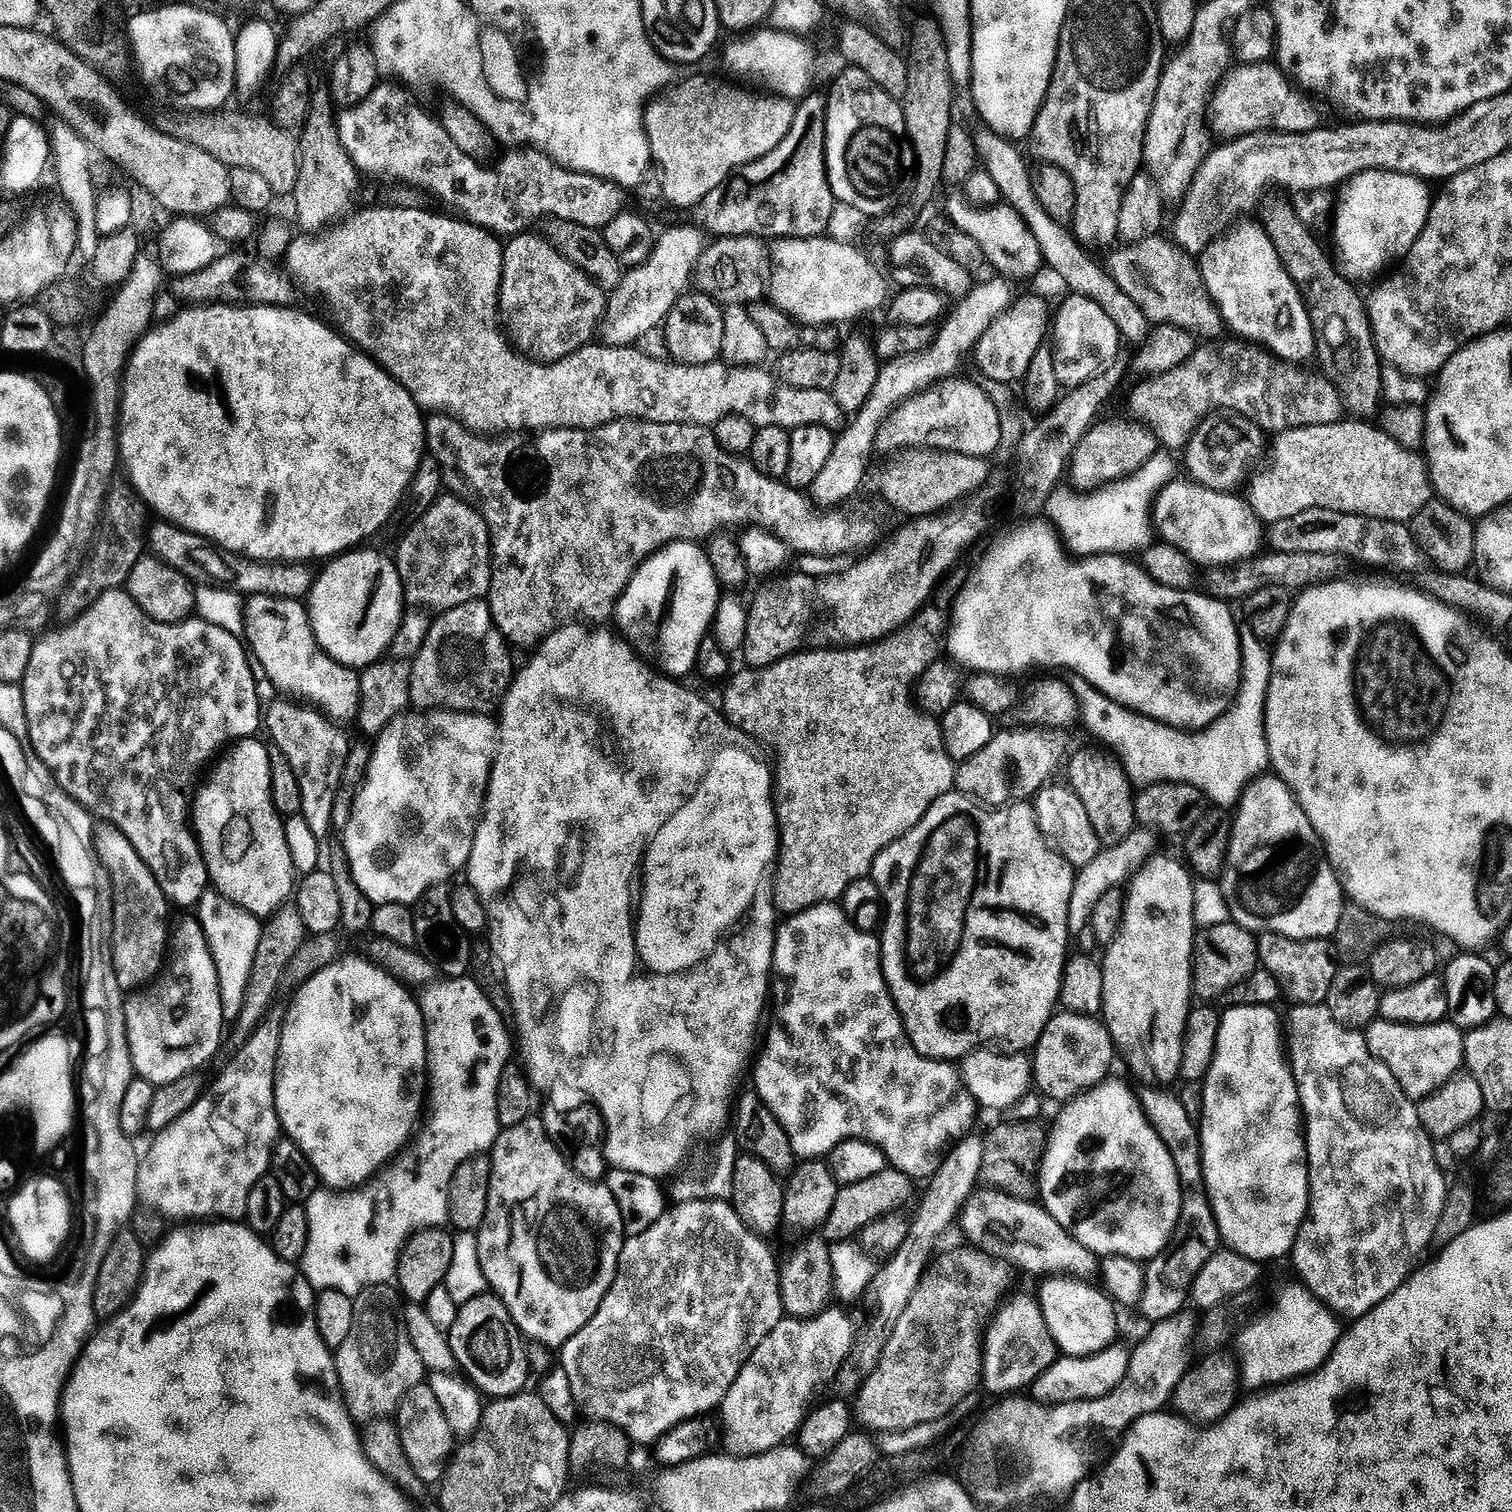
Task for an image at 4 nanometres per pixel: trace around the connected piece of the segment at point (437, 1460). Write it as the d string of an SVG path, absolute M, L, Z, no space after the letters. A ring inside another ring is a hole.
M422 1382L409 1390L406 1398L402 1398L400 1411L396 1413L394 1423L400 1430L402 1450L406 1450L406 1458L410 1458L418 1478L426 1486L439 1485L448 1468L448 1461L454 1455L454 1433L431 1383Z

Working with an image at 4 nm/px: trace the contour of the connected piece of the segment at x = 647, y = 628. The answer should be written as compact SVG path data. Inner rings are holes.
M673 542L654 553L634 574L622 598L616 603L615 627L645 661L651 662L669 678L684 678L697 667L705 647L704 635L709 635L716 619L716 609L722 599L722 585L708 561L707 551L696 542Z

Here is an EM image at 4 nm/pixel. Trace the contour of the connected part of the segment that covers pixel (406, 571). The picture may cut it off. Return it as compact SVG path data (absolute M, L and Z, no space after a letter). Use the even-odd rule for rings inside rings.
M443 494L424 513L420 516L420 521L405 534L400 540L400 549L394 552L394 559L396 562L396 568L400 571L400 578L404 581L406 589L406 600L409 605L415 606L420 610L429 610L433 608L433 613L439 614L442 612L449 612L452 608L462 606L466 602L471 600L478 600L488 595L488 588L492 585L492 540L488 536L488 527L482 517L480 517L479 511L473 505L467 504L464 500L461 500L458 496L451 494Z

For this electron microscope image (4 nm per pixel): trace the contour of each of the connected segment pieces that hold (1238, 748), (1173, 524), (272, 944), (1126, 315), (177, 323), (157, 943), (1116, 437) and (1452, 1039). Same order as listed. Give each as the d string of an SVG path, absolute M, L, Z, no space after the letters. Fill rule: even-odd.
M1081 683L1075 689L1078 701L1078 716L1084 724L1104 743L1109 744L1119 761L1124 766L1125 776L1133 785L1145 786L1156 783L1184 783L1194 786L1202 792L1208 800L1212 799L1220 808L1235 809L1244 796L1244 789L1253 780L1265 775L1269 771L1268 739L1264 729L1264 712L1260 706L1254 704L1254 730L1213 730L1212 727L1199 730L1185 730L1174 728L1170 724L1161 724L1159 720L1152 720L1149 716L1142 716L1139 712L1131 712L1116 704L1106 694L1102 694L1091 684Z
M1180 479L1165 485L1154 501L1152 519L1163 543L1184 552L1196 566L1233 565L1261 551L1266 528L1247 499L1239 500L1231 491L1215 492L1191 479Z
M285 906L263 925L264 933L258 942L258 954L254 954L254 966L250 970L250 982L246 986L246 1002L242 1006L240 1016L234 1021L236 1028L232 1032L233 1049L239 1050L251 1038L258 1025L272 1011L272 1005L277 1003L278 993L284 975L294 956L301 950L304 942L310 936L298 910L294 906Z
M981 128L975 131L976 151L979 159L982 161L985 171L988 171L993 179L998 182L1001 195L1005 197L1016 194L1028 200L1014 200L1012 206L1020 212L1020 215L1027 222L1031 233L1038 241L1039 249L1042 250L1045 265L1070 288L1073 295L1090 297L1091 300L1098 302L1104 310L1110 314L1110 320L1119 328L1121 339L1128 341L1133 346L1140 346L1148 340L1152 325L1147 316L1143 313L1138 304L1116 284L1109 271L1100 265L1083 249L1083 243L1079 241L1073 231L1064 224L1054 222L1046 214L1041 203L1030 198L1032 174L1026 170L1023 158L1017 148L1011 141L1004 139L1003 136L989 128Z
M202 304L202 305L199 305L199 306L188 306L188 307L185 307L185 308L184 308L184 309L183 309L183 310L181 310L181 311L179 311L179 312L177 312L177 314L176 314L176 316L175 316L175 317L173 317L173 319L172 319L172 320L165 320L165 321L163 321L163 322L160 322L160 323L157 323L157 324L156 324L156 325L155 325L155 327L153 327L153 328L152 328L152 329L151 329L151 330L149 330L149 332L148 332L148 333L146 333L146 334L145 334L145 335L144 335L144 337L142 337L142 338L141 338L141 339L140 339L140 340L139 340L139 342L137 342L137 343L136 343L136 348L135 348L135 350L134 350L134 351L133 351L133 352L132 352L132 357L131 357L131 358L130 358L130 359L128 359L128 366L127 366L127 368L125 368L125 369L124 369L124 383L123 383L123 385L122 385L122 391L121 391L121 394L120 394L120 431L119 431L119 433L118 433L118 439L119 439L119 442L120 442L120 459L121 459L121 461L122 461L122 468L123 468L123 471L125 471L125 470L126 470L126 471L128 471L128 480L129 480L129 481L128 481L128 480L127 480L127 483L128 483L128 484L129 484L129 485L130 485L130 487L131 487L131 489L132 489L132 491L133 491L133 492L135 492L135 493L136 493L136 495L137 495L137 496L139 496L139 497L140 497L140 499L141 499L141 500L143 500L143 501L144 501L144 503L145 503L145 505L147 505L147 507L148 507L148 508L149 508L149 509L151 509L151 511L152 511L152 508L153 508L153 510L154 510L154 511L156 511L156 512L157 512L157 514L158 514L158 515L160 515L160 516L158 516L158 517L159 517L159 519L160 519L160 520L161 520L161 521L164 521L164 522L167 522L167 523L170 523L170 524L175 524L175 525L176 525L176 527L177 527L177 528L185 528L185 529L186 529L186 530L187 530L187 532L193 532L193 533L194 533L194 534L198 534L198 535L199 535L199 536L201 536L201 537L202 537L202 538L206 538L206 539L207 539L207 540L208 540L208 543L209 543L209 544L211 544L211 545L213 545L213 546L215 546L215 547L217 547L217 548L219 548L219 549L221 549L221 550L223 550L223 551L225 551L225 552L235 552L235 553L236 553L236 555L238 555L238 556L248 556L248 557L249 557L249 559L251 559L251 560L263 560L263 561L265 561L265 562L313 562L313 561L312 561L312 560L320 560L320 561L319 561L319 562L324 562L324 561L327 561L327 560L328 560L328 559L329 559L329 558L335 558L335 557L337 557L337 556L339 556L339 555L341 555L341 554L343 554L343 553L345 553L345 552L347 552L347 551L349 551L349 550L352 550L352 549L355 549L355 548L356 548L356 547L357 547L357 546L360 546L360 545L363 545L363 544L360 544L360 543L362 543L362 542L363 542L363 540L368 540L368 539L370 539L370 538L371 538L371 536L372 536L372 535L374 535L374 534L375 534L375 532L376 532L376 531L378 531L378 530L379 530L379 528L380 528L380 527L382 527L382 526L383 526L383 524L384 524L384 523L386 523L386 522L387 522L387 520L388 520L388 519L390 519L390 518L391 518L391 516L392 516L392 515L394 515L394 514L395 514L395 512L396 512L396 507L398 507L398 506L399 506L399 504L400 504L400 499L402 499L402 498L403 498L403 496L404 496L404 495L406 495L406 494L407 494L407 492L408 492L408 487L410 487L410 486L411 486L411 484L412 484L412 479L414 479L414 478L415 478L415 476L416 476L416 471L418 471L418 470L419 470L419 468L420 468L420 459L422 459L422 458L423 458L423 456L426 456L426 441L425 441L425 438L424 438L424 425L425 425L425 423L426 423L426 416L425 416L425 413L424 413L424 412L423 412L423 411L422 411L422 409L421 409L421 407L420 407L420 405L419 405L419 404L417 404L417 402L416 402L416 399L414 399L414 398L413 398L413 397L412 397L412 396L411 396L411 395L410 395L410 393L408 393L408 391L406 391L406 389L404 389L404 388L403 388L403 387L402 387L402 386L401 386L401 385L400 385L400 384L399 384L399 383L398 383L398 381L396 381L396 379L394 379L394 378L393 378L393 377L392 377L392 376L389 376L389 375L388 375L388 373L387 373L387 372L385 372L385 371L384 371L384 369L383 369L383 368L381 368L381 367L380 367L380 365L379 365L379 364L377 364L377 363L376 363L376 361L375 361L375 360L373 360L373 359L372 359L372 357L371 357L371 356L365 356L365 355L364 355L364 353L363 353L363 352L361 352L361 351L359 351L359 350L357 350L357 349L356 349L356 348L355 348L355 347L353 347L353 345L352 345L352 344L351 344L351 343L349 343L349 341L348 341L348 340L347 340L347 339L345 339L345 337L344 337L344 336L343 336L343 335L341 335L341 333L340 333L340 332L339 332L339 331L336 331L336 330L333 330L333 329L332 329L332 328L331 328L331 327L329 327L329 328L330 328L330 329L328 329L328 328L327 328L327 326L326 326L326 325L324 325L324 324L323 324L323 322L322 322L322 321L320 321L320 320L315 320L315 318L314 318L314 317L312 317L312 316L307 316L307 314L306 314L306 313L304 313L304 312L296 312L296 311L300 311L300 310L297 310L297 309L296 309L296 308L295 308L295 307L291 307L291 308L266 308L266 307L263 307L263 306L233 306L233 305L230 305L230 304Z
M105 823L104 828L96 832L96 846L94 845L95 859L99 867L112 879L112 924L116 929L112 932L112 966L111 971L116 971L116 976L120 979L120 988L124 994L131 994L141 986L155 981L161 975L166 964L166 957L170 952L170 924L168 928L168 912L164 909L166 897L160 891L160 884L153 876L147 866L142 862L142 858L130 846L130 842L121 834L113 824Z
M1120 422L1110 428L1097 423L1085 434L1073 453L1068 472L1069 479L1072 478L1077 491L1088 494L1101 489L1105 484L1128 478L1159 453L1160 443L1153 433L1145 427L1134 426L1130 427L1128 423ZM1134 438L1137 439L1136 447Z
M1377 1018L1366 1029L1370 1054L1390 1069L1406 1095L1417 1102L1434 1094L1465 1067L1464 1037L1465 1033L1451 1022L1418 1026Z

